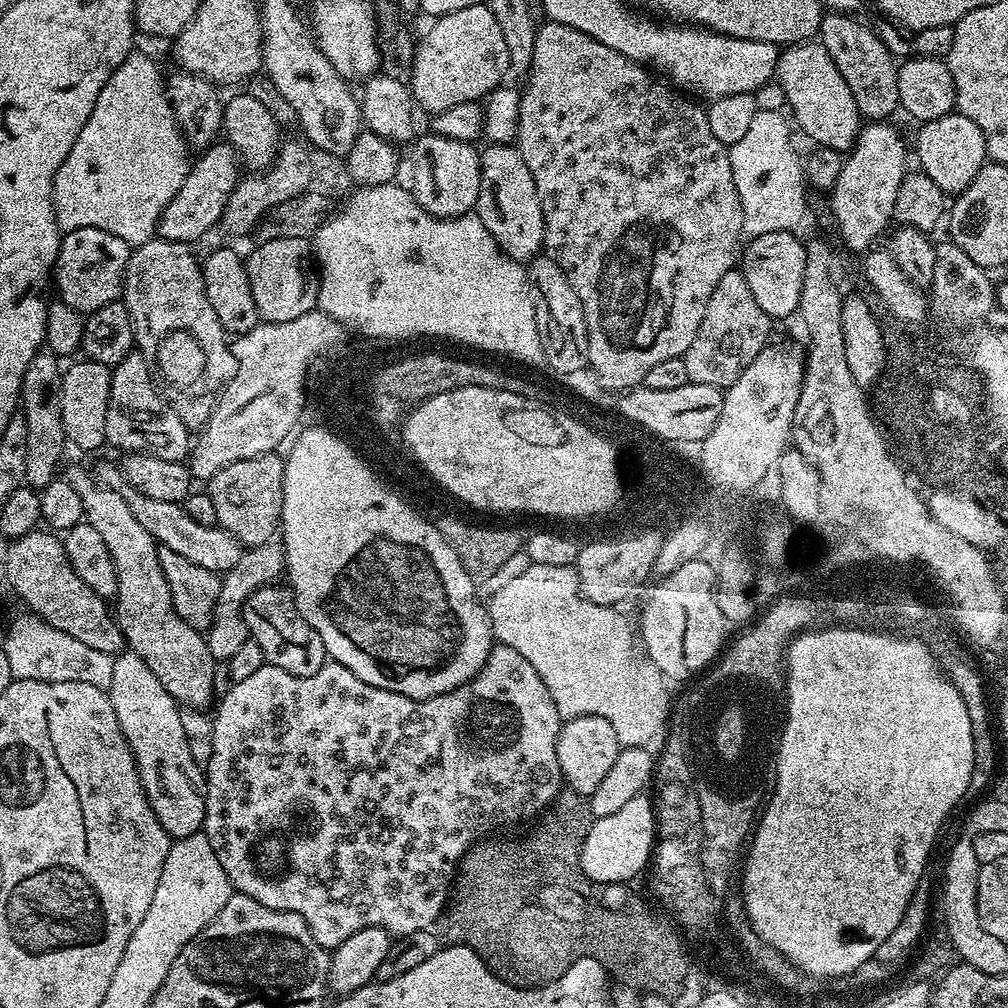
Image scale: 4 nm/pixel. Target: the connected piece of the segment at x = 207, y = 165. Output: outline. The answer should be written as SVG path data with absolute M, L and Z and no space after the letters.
M217 142L212 147L203 149L201 156L204 157L197 164L195 161L189 167L182 190L178 190L176 197L161 214L158 225L159 239L191 245L192 240L202 239L215 224L217 227L223 221L226 202L230 202L230 194L242 176L241 165L232 145L227 142Z

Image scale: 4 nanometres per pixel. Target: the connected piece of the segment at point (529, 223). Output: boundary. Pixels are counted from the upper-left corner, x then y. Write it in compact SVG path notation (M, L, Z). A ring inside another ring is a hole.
M488 144L480 152L480 193L475 215L490 230L498 246L511 260L527 262L541 255L544 247L544 215L530 166L522 162L519 148L512 144Z

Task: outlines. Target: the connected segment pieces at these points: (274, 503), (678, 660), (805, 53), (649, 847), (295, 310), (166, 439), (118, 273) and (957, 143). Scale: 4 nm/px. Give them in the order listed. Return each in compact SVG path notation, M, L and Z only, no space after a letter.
M267 452L242 462L230 462L230 466L220 468L207 481L208 497L214 502L214 514L219 527L225 528L245 549L256 548L259 544L269 543L280 528L280 515L284 501L284 462L285 457L276 452Z
M704 558L691 560L668 576L659 577L640 612L638 636L644 639L647 659L669 681L703 673L721 655L726 644L726 621L715 602L716 573L706 561Z
M805 42L785 47L776 62L775 79L784 88L795 127L800 127L813 140L813 145L833 148L841 154L855 145L860 137L862 117L850 86L846 86L846 78L838 74L838 66L834 66L834 58L830 58L823 44Z
M641 794L630 798L630 802L622 805L614 814L593 819L580 851L582 870L599 884L632 882L643 868L645 871L649 867L655 847L655 832L655 807L651 797Z
M276 238L257 243L252 253L247 253L246 263L254 306L258 306L261 321L266 324L291 322L317 307L320 278L314 263L314 248L307 239Z
M138 350L122 358L122 362L112 368L104 439L109 445L121 448L121 453L124 454L141 452L144 456L154 458L187 461L190 430L184 425L182 418L174 414L174 410L164 400L164 395L156 388L146 358Z
M76 228L63 233L54 269L54 288L56 284L59 300L85 314L117 303L124 291L124 267L129 255L130 246L114 234L106 234L106 230Z
M959 110L948 112L942 118L923 121L919 128L920 133L916 136L916 152L914 148L915 159L916 156L920 159L919 171L934 178L934 182L938 182L938 186L945 194L959 194L962 190L966 190L966 186L974 182L978 170L982 170L982 166L988 160L986 138L982 138L982 130L978 130L978 126L974 126L974 122L970 122L970 118L966 118Z

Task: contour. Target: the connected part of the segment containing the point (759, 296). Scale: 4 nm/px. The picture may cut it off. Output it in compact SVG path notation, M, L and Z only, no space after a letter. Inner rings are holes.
M795 231L775 232L751 237L742 252L742 271L754 302L773 318L788 316L797 311L802 298L802 282L806 274L808 250L805 241L796 237Z

